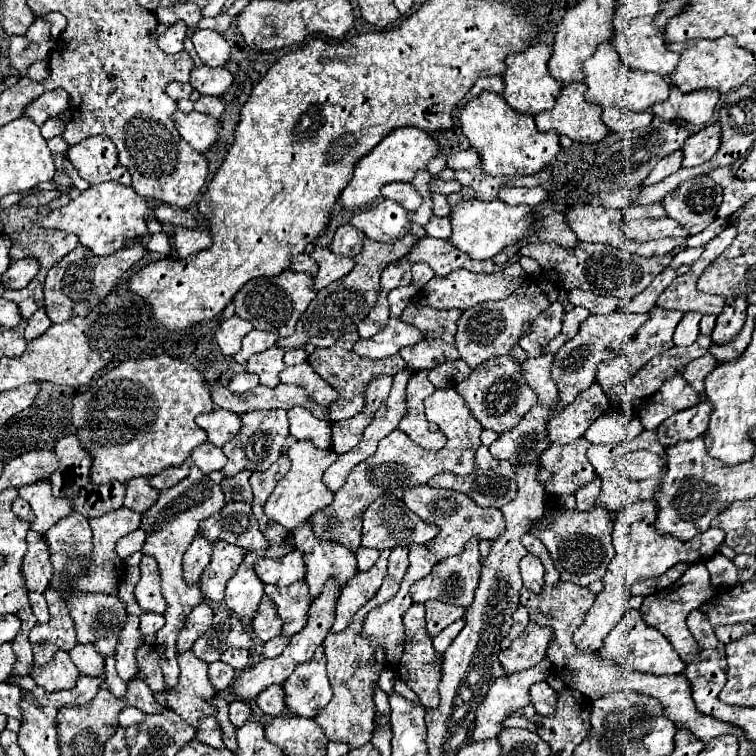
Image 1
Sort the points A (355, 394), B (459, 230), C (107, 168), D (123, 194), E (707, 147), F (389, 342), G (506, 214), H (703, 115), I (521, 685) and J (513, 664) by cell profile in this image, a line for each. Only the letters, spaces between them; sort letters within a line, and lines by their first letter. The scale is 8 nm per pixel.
A
B G
C
D
E
F
H
I
J

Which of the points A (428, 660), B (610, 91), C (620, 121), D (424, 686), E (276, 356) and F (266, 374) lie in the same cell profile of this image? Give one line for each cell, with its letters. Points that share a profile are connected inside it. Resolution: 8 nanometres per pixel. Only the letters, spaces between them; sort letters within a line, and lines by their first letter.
A D
B
C
E F

